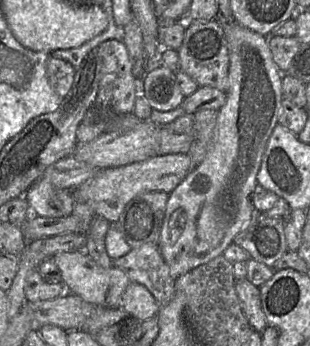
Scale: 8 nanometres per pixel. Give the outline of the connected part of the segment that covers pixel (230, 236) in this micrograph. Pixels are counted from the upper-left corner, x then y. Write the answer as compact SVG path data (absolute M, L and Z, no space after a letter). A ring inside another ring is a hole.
M237 21L222 23L229 54L229 89L224 105L218 110L210 147L203 160L169 193L158 246L174 277L205 264L233 242L256 212L252 196L262 157L272 131L278 123L282 102L283 74L273 60L268 37Z

